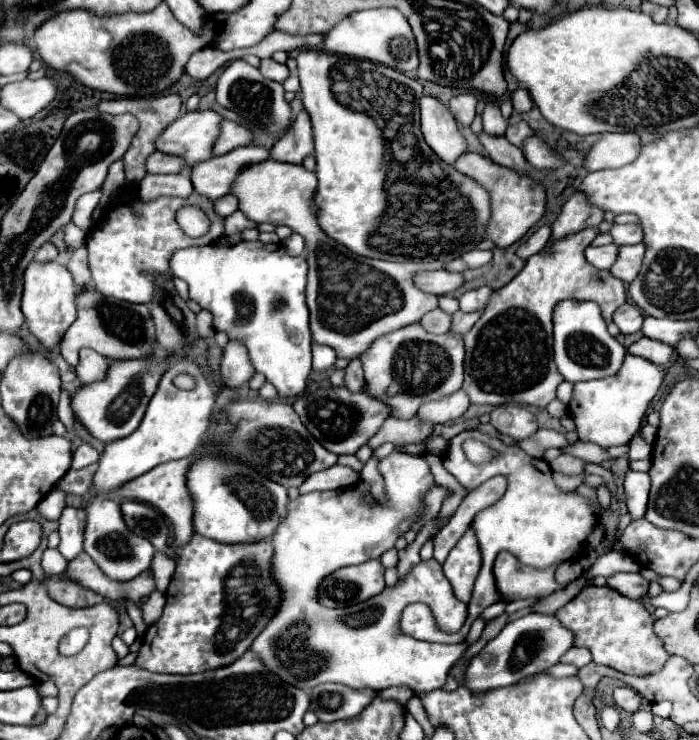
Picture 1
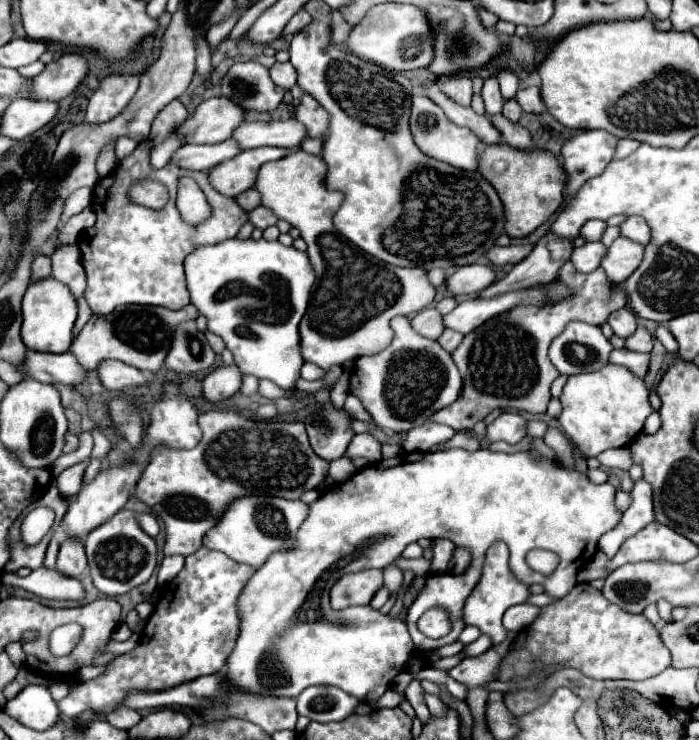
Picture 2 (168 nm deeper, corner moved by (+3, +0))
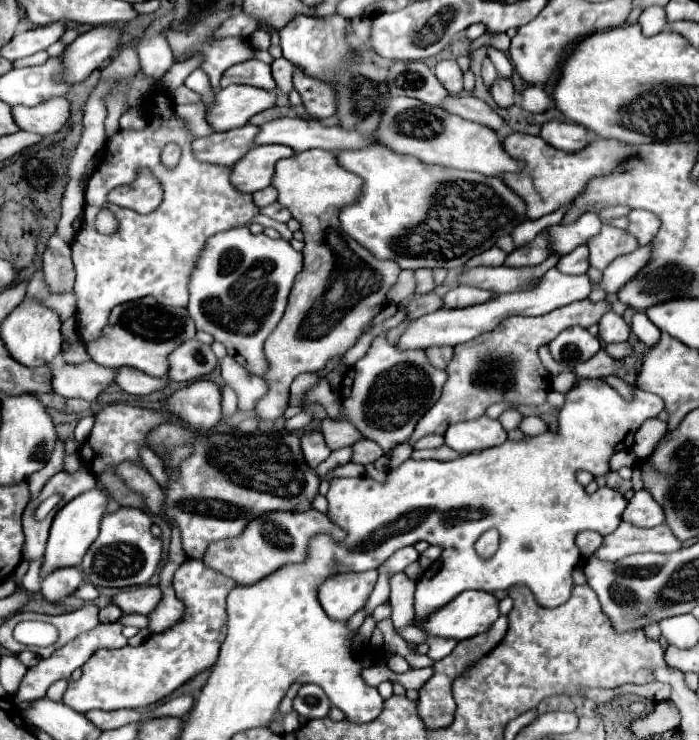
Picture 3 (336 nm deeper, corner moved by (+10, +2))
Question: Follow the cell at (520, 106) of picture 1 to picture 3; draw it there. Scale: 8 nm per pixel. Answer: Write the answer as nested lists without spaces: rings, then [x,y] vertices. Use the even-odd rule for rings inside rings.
[[[532,85],[532,87],[524,89],[520,105],[522,105],[522,109],[526,109],[526,111],[530,111],[530,113],[544,113],[546,109],[550,109],[552,99],[550,99],[550,95],[544,91],[544,87]]]

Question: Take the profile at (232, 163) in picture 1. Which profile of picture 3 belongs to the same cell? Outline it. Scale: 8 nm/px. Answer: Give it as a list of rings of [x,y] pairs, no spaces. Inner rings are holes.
[[[258,145],[238,165],[234,165],[232,181],[234,187],[242,189],[244,193],[254,193],[260,189],[266,189],[274,175],[276,161],[284,157],[292,157],[294,149],[286,145]]]

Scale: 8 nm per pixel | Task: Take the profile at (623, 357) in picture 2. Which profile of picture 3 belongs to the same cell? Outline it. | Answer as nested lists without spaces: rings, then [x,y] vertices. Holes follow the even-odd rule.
[[[602,349],[600,353],[596,353],[594,357],[590,357],[588,361],[576,365],[576,375],[578,377],[588,377],[588,379],[598,379],[598,377],[608,377],[614,375],[620,367],[620,361],[614,361],[612,357],[606,355],[606,351]]]

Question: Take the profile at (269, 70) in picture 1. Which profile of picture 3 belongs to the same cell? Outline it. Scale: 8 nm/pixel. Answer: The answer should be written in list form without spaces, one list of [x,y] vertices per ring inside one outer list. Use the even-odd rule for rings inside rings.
[[[280,57],[280,59],[276,59],[276,61],[272,63],[272,75],[274,75],[274,81],[276,81],[278,89],[288,95],[288,93],[292,91],[292,87],[294,87],[294,85],[292,85],[294,65],[292,65],[288,59]]]

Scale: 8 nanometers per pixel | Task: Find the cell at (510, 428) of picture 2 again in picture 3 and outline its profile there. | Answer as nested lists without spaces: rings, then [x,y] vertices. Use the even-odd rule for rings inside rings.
[[[478,417],[472,421],[450,425],[444,439],[450,449],[458,453],[472,453],[478,449],[502,445],[506,441],[506,431],[502,429],[498,419]]]

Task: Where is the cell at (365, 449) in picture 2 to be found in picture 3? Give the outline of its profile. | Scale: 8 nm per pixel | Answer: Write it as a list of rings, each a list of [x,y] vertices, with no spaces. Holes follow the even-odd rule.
[[[350,447],[336,449],[336,451],[332,451],[332,453],[330,453],[330,457],[328,457],[326,461],[322,461],[322,465],[318,465],[314,471],[316,471],[316,475],[318,475],[320,479],[326,479],[328,471],[332,471],[332,469],[336,469],[336,467],[340,467],[340,465],[348,463],[348,461],[350,461],[350,457],[352,457],[352,449],[350,449]]]

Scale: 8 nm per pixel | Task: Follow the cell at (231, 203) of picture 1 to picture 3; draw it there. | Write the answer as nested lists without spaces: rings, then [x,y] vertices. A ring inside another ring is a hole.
[[[266,187],[266,189],[254,193],[254,203],[256,203],[258,207],[266,207],[266,205],[274,203],[276,197],[278,197],[278,191],[276,191],[274,187]]]

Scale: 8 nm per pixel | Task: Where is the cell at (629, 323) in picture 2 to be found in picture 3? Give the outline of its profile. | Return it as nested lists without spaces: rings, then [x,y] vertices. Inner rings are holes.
[[[608,311],[602,319],[600,319],[600,333],[598,337],[604,341],[604,343],[620,343],[620,341],[628,341],[628,335],[630,335],[630,327],[626,325],[626,321],[616,315],[614,311]]]

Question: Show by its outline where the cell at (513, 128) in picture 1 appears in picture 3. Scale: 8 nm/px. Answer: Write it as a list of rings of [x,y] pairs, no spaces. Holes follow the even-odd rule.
[[[498,77],[490,87],[490,93],[500,107],[510,107],[514,103],[514,85],[506,77]]]

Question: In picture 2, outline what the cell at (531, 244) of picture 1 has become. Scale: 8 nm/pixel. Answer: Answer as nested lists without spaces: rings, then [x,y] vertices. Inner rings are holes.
[[[509,245],[509,247],[491,247],[487,251],[489,263],[493,265],[515,265],[521,259],[525,259],[535,245]]]

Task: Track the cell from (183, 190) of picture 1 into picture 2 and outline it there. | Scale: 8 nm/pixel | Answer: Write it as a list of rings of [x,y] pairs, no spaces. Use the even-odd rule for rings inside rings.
[[[171,133],[169,139],[167,139],[165,143],[161,143],[161,147],[157,147],[157,149],[151,151],[151,167],[153,167],[153,169],[165,167],[165,165],[169,163],[171,153],[173,153],[177,147],[181,147],[181,145],[183,145],[183,143],[175,137],[175,133]]]

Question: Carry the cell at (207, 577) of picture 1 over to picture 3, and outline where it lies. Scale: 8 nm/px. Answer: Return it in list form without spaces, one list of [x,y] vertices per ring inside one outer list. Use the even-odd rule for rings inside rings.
[[[186,559],[174,575],[174,589],[176,589],[178,599],[186,605],[186,617],[178,625],[174,625],[170,631],[160,633],[160,635],[150,635],[138,647],[126,645],[122,649],[96,651],[82,665],[82,677],[78,681],[70,681],[70,687],[64,695],[64,705],[72,707],[78,713],[88,713],[92,709],[114,711],[114,709],[146,707],[146,705],[158,703],[160,699],[168,697],[172,691],[176,691],[182,683],[186,683],[196,673],[212,667],[218,659],[220,645],[226,637],[226,595],[230,593],[232,587],[234,587],[234,583],[228,577],[222,577],[222,573],[214,573],[202,561]]]

